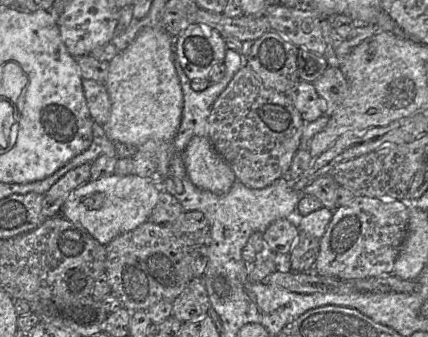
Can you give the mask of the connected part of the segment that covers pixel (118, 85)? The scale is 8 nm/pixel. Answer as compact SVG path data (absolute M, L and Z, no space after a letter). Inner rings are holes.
M162 28L141 29L133 42L109 62L104 83L111 101L110 115L103 125L107 137L114 143L137 148L148 140L159 141L158 180L168 173L183 109L183 93L174 64L174 40Z

